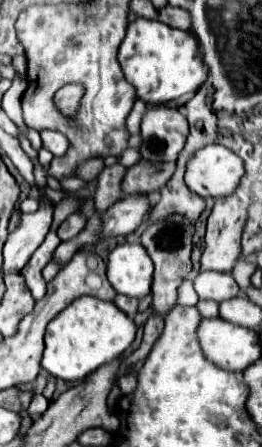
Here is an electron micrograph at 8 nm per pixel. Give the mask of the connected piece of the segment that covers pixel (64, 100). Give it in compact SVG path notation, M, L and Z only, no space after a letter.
M68 84L62 87L54 96L54 102L64 115L72 117L78 111L80 99L84 94L84 88L80 84Z

